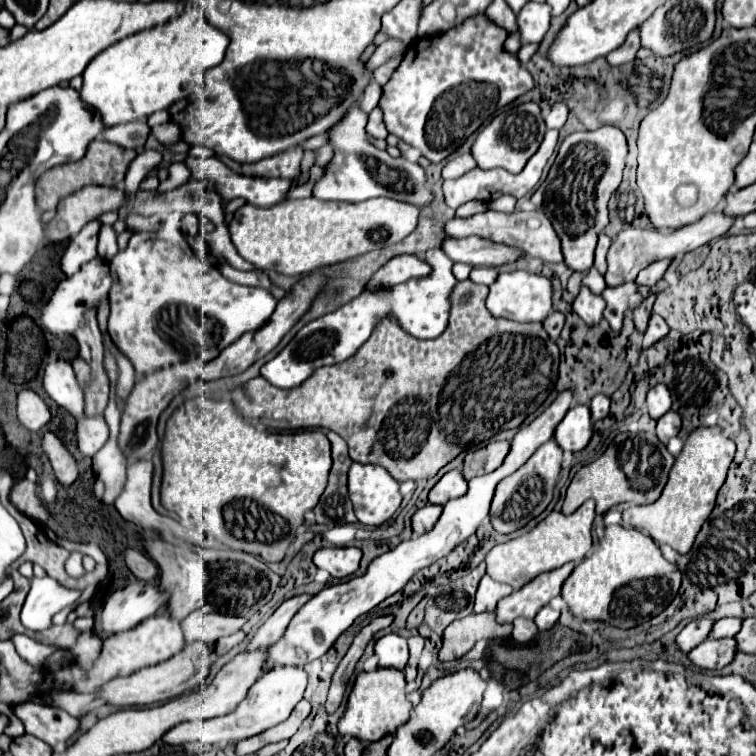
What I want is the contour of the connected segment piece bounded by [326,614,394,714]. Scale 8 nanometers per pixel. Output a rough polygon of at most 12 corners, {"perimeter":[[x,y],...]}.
{"perimeter":[[378,616],[358,632],[334,672],[326,712],[338,710],[356,662],[368,640],[390,626],[394,616]]}

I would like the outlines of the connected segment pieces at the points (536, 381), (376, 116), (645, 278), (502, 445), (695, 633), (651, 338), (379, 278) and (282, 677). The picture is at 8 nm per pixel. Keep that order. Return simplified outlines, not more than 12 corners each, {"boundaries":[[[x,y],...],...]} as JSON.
{"boundaries":[[[464,280],[438,338],[386,318],[298,388],[230,394],[428,480],[554,390],[542,322]],[[378,106],[370,112],[366,132],[374,138],[386,138]],[[670,260],[646,266],[636,284],[654,286],[666,272]],[[488,441],[469,449],[462,476],[472,480],[504,462],[508,441]],[[708,618],[692,620],[676,636],[682,652],[704,642],[714,626]],[[652,314],[644,332],[644,348],[656,344],[668,332],[666,320]],[[402,254],[384,264],[368,288],[384,288],[427,276],[422,258]],[[272,668],[234,712],[182,722],[172,746],[240,742],[290,716],[308,674]]]}

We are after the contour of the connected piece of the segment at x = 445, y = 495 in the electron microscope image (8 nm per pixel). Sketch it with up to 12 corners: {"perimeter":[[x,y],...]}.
{"perimeter":[[450,470],[428,492],[428,502],[442,506],[466,494],[460,470]]}

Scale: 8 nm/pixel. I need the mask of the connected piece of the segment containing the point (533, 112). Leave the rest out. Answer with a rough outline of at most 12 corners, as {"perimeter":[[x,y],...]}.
{"perimeter":[[536,102],[498,114],[472,144],[484,170],[512,174],[544,138]]}

